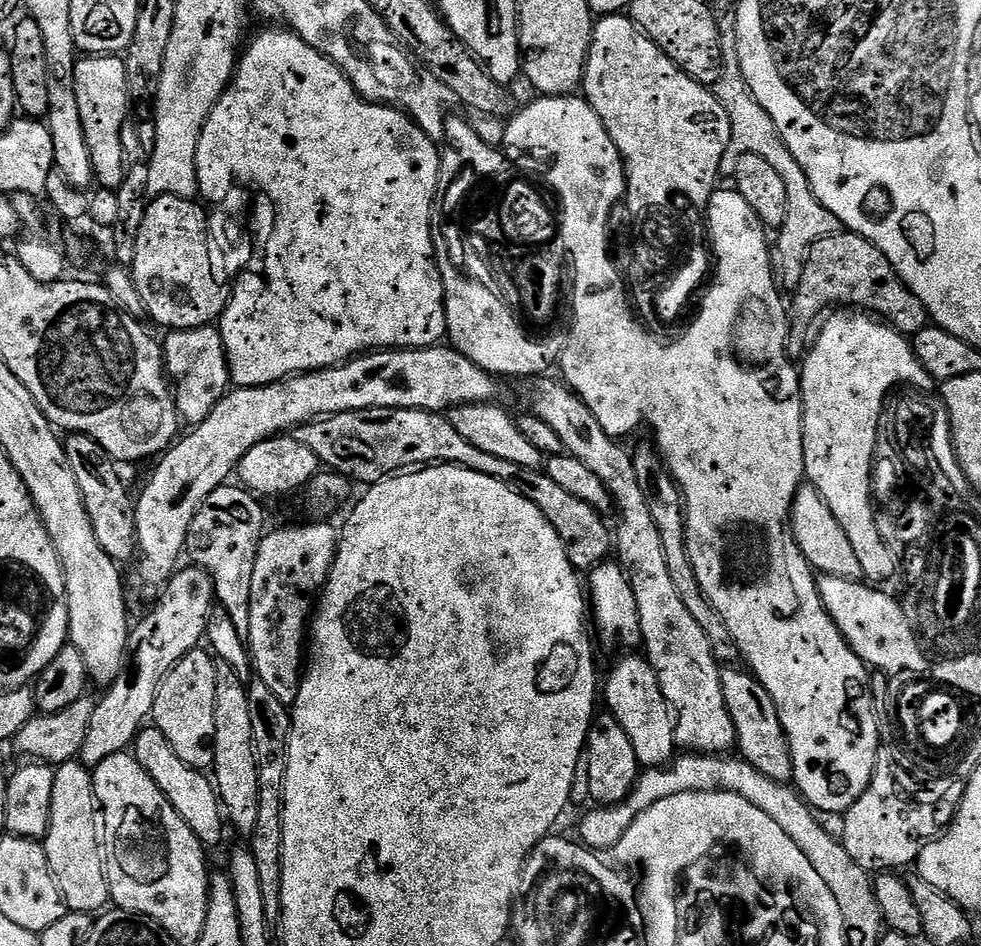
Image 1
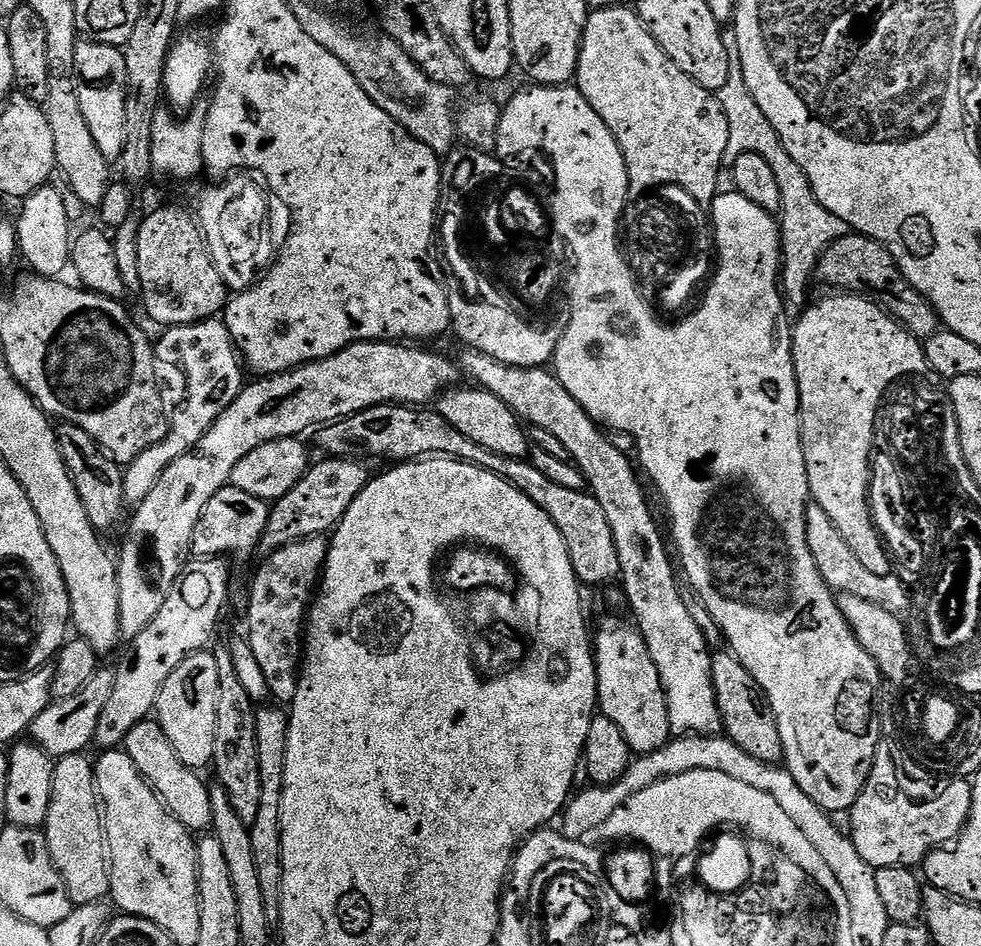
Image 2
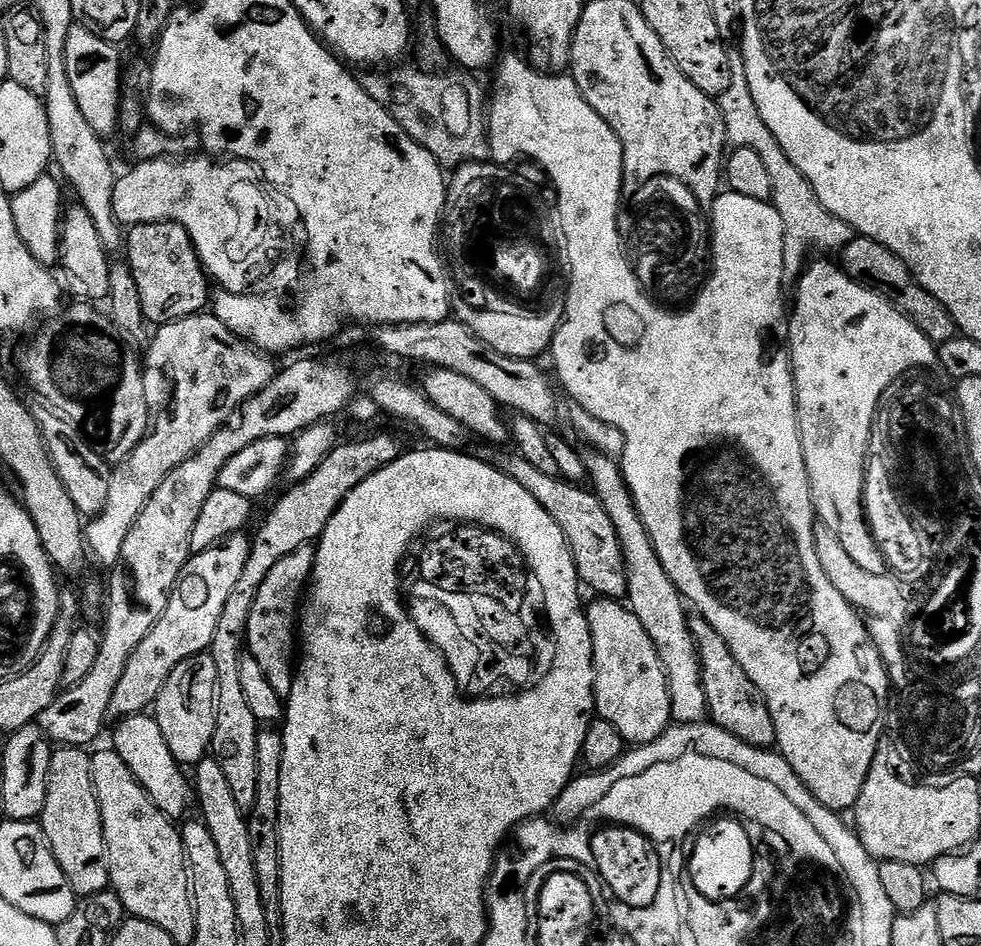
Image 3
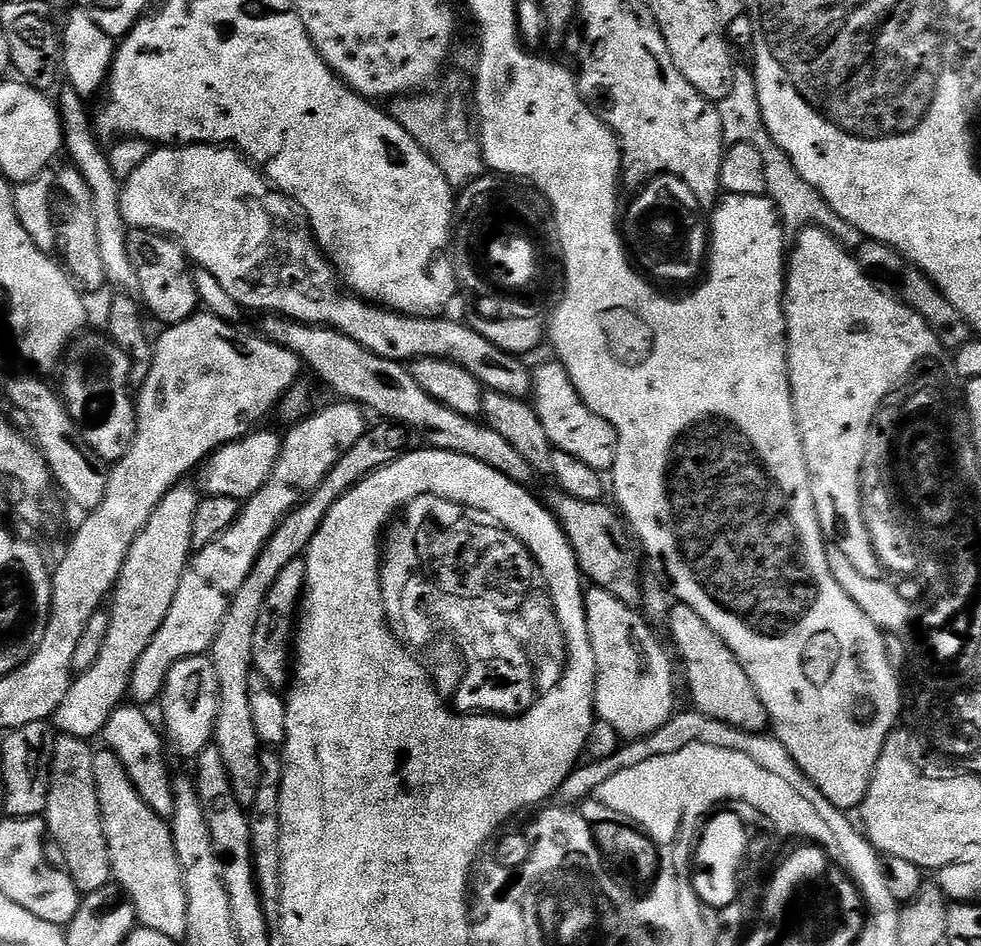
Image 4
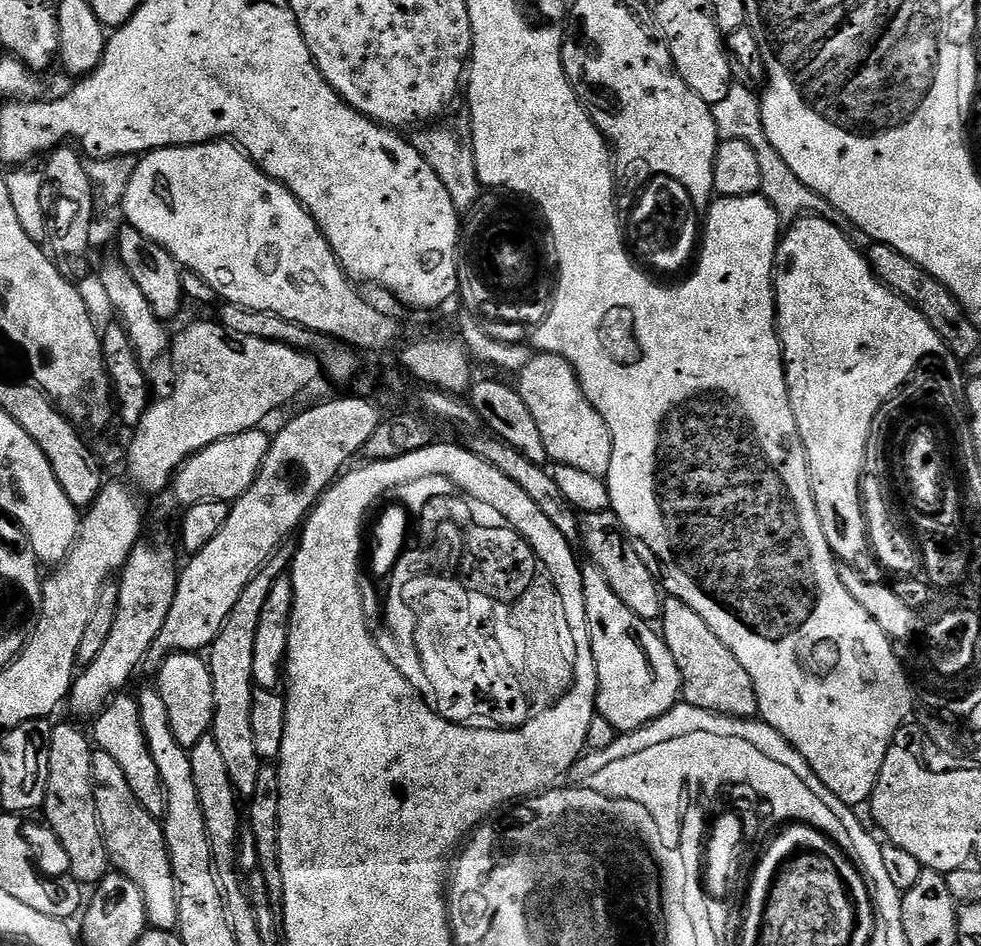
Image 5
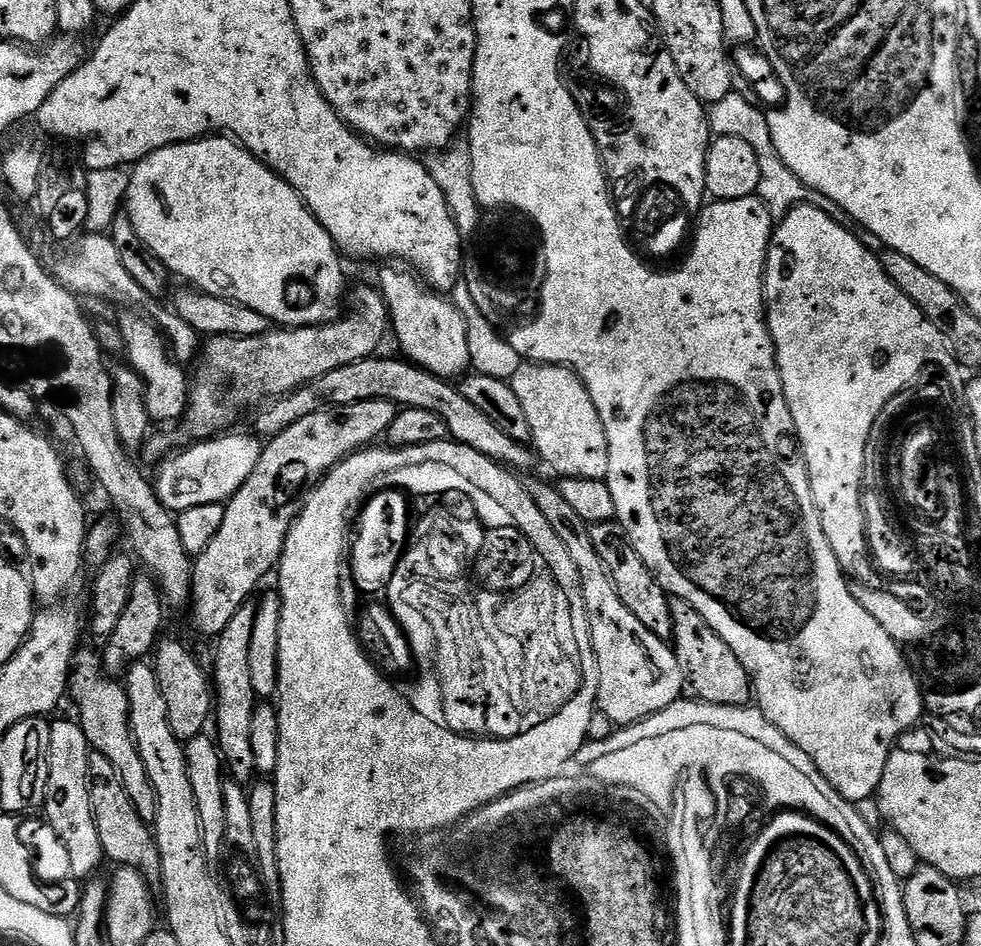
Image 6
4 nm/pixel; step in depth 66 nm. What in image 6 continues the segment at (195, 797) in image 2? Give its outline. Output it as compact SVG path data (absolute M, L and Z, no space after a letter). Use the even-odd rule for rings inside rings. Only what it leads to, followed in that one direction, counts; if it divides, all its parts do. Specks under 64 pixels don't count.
M77 651L74 667L70 677L70 700L76 703L80 711L78 723L86 734L92 752L101 752L110 758L110 766L118 774L130 802L138 810L145 822L155 822L158 818L158 794L150 782L150 774L146 774L146 766L132 740L132 727L128 721L130 702L128 689L119 679L113 678L106 671L101 657L92 652Z

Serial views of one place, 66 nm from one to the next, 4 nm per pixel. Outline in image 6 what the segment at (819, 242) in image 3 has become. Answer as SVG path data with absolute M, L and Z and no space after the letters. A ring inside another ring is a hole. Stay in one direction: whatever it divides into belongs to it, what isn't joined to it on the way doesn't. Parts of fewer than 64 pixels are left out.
M734 90L730 94L726 94L726 98L722 98L722 102L711 105L707 109L708 126L712 129L713 137L742 138L742 142L748 143L754 149L754 154L758 154L758 170L760 171L758 198L766 206L773 221L784 220L791 208L796 208L800 204L809 204L822 210L822 214L830 214L830 218L834 218L834 222L838 222L843 228L850 230L854 234L854 238L858 238L858 242L862 242L862 246L866 246L871 252L883 253L885 247L882 238L876 237L871 230L866 230L866 226L862 226L857 220L850 218L850 214L846 214L837 204L830 202L830 198L826 198L820 192L815 192L813 188L806 186L806 182L802 182L792 173L790 166L786 166L786 162L782 162L778 150L774 150L774 138L770 138L770 126L765 109L759 103L749 99L747 95L745 96L739 96L739 91Z

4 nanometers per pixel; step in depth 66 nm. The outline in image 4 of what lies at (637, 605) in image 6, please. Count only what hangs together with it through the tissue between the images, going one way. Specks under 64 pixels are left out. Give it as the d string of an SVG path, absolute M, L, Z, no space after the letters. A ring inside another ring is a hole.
M552 490L548 500L546 499L546 507L560 523L564 533L568 535L568 544L576 555L581 577L589 585L606 590L606 594L614 594L614 598L618 598L618 602L636 608L642 600L642 575L640 576L640 568L636 565L636 556L632 553L631 546L628 545L630 536L626 531L625 521L618 515L617 509L611 503L599 500L582 502L582 498L572 498L570 494L559 490Z

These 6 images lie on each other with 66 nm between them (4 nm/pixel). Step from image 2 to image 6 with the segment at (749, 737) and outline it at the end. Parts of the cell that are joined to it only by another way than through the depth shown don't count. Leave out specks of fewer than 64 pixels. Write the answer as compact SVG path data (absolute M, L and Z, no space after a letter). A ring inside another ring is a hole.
M677 596L669 599L670 614L672 615L671 647L678 658L678 670L682 674L682 693L689 700L699 700L701 704L713 704L714 706L734 706L743 708L751 705L754 700L752 679L746 674L742 662L738 662L738 654L722 642L722 638L703 618L696 613L694 606Z

